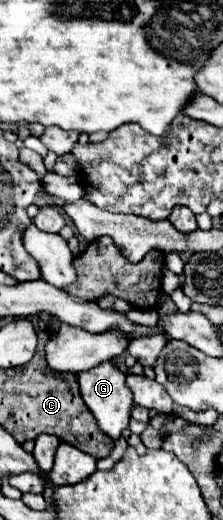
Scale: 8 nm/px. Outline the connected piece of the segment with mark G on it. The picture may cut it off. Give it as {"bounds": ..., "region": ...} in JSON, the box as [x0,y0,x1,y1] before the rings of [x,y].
{"bounds":[77,362,133,440],"region":[[[105,362],[91,370],[79,372],[77,380],[81,386],[81,396],[87,404],[87,408],[93,412],[99,428],[107,436],[117,440],[121,436],[121,432],[129,426],[129,416],[131,416],[131,408],[133,408],[133,396],[125,384],[125,374],[119,368],[115,368],[111,362]]]}

